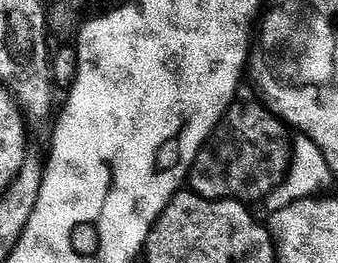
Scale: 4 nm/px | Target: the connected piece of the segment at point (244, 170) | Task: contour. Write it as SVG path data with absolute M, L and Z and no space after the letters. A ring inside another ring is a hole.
M264 106L229 108L223 120L224 130L229 130L229 147L221 151L233 172L230 175L209 175L204 179L197 169L190 171L187 180L192 194L198 195L205 203L214 205L249 205L245 203L265 203L272 213L282 210L281 189L286 186L289 168L292 165L294 144L291 131L276 115ZM193 186L193 187L192 187Z

